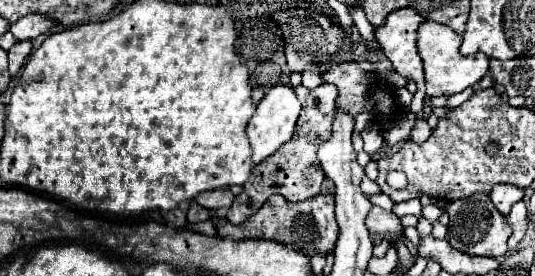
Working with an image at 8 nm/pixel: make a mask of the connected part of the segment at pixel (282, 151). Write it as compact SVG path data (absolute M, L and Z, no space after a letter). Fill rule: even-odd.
M323 83L317 89L309 91L299 85L299 87L295 87L295 93L301 101L301 115L299 115L295 133L269 159L265 159L253 167L247 183L243 185L243 193L235 197L233 205L227 211L227 221L231 221L233 225L245 223L275 193L279 193L295 203L295 201L305 201L321 191L325 175L323 175L323 167L319 167L317 149L321 143L325 143L331 137L331 123L335 119L337 87Z

